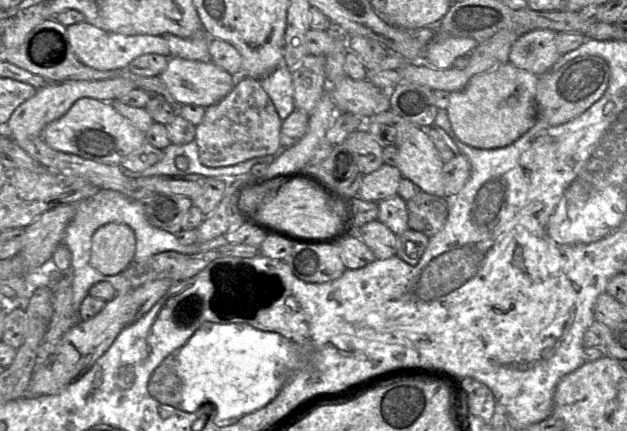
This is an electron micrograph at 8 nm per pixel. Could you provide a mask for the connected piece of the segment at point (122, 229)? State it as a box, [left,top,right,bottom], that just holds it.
[90,223,135,275]

